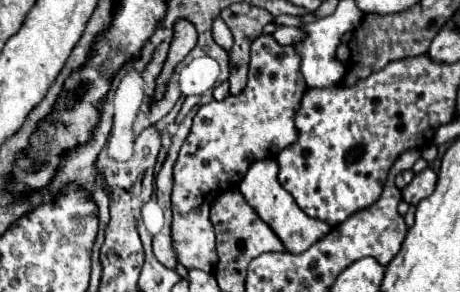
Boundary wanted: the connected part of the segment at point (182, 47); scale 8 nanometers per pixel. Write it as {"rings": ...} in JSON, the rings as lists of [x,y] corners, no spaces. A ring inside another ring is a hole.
{"rings":[[[178,19],[176,25],[174,25],[174,39],[170,43],[170,53],[168,53],[168,59],[164,63],[164,69],[158,77],[158,85],[156,85],[156,99],[162,97],[164,93],[164,87],[174,71],[174,67],[196,47],[196,41],[198,41],[198,33],[196,33],[196,27],[192,21],[186,21],[186,19]]]}

